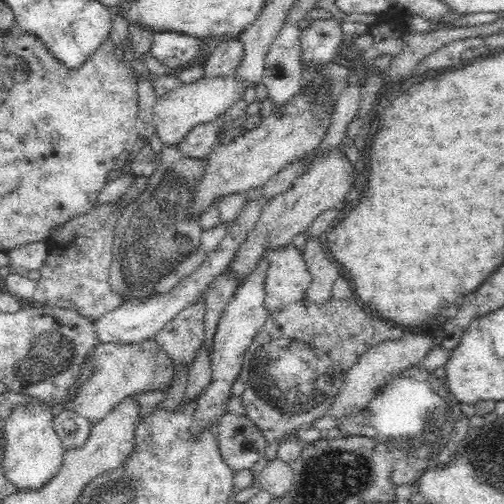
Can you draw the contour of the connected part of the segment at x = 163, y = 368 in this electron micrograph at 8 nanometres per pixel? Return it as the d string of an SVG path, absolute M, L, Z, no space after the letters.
M154 339L140 340L132 344L99 343L91 352L94 372L80 386L73 401L61 407L78 413L91 423L102 420L117 405L120 405L126 396L168 390L176 373L172 357Z

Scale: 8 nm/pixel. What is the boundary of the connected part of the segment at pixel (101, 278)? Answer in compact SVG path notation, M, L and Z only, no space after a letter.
M116 200L110 204L96 205L92 210L80 216L72 217L63 224L55 227L51 232L52 236L47 238L48 256L44 262L44 267L40 268L40 280L36 281L31 304L57 306L59 299L68 299L76 305L78 313L91 320L100 318L103 314L115 310L121 306L125 300L112 292L109 284L109 269L113 252L114 227L124 212L126 206L121 206L121 202Z

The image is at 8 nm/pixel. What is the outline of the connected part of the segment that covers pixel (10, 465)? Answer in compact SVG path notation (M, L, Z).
M32 402L15 407L5 424L2 468L6 480L17 488L17 492L40 490L60 470L65 448L53 425L56 413L57 409L51 406Z

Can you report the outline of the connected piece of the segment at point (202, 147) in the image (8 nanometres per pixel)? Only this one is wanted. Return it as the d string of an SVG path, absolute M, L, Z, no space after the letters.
M216 122L202 123L187 132L177 147L184 156L203 158L218 144L218 138Z

